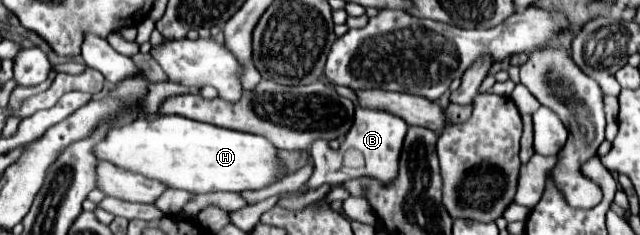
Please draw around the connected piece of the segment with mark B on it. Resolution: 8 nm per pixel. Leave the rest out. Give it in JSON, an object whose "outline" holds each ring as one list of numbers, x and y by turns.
{"outline":[[356,106,354,124,352,124,350,132,346,134,344,142,340,144,340,148,332,150,326,140,316,140,314,146,310,146,310,156,316,166,312,178,298,192,284,194,284,196,298,196,298,194,304,194,322,184,334,186,334,184,342,184,350,178,360,178,360,176,374,178,374,180,382,182,384,186,388,186,390,182,394,182,394,178,398,178,398,158,402,152,402,142,404,142,406,130,408,130,408,124,402,118,396,118,394,114,388,114,384,110]]}

